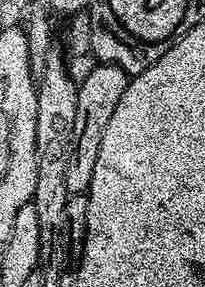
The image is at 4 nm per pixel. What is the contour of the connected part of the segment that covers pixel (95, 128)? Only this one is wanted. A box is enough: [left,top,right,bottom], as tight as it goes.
[66,62,129,195]

